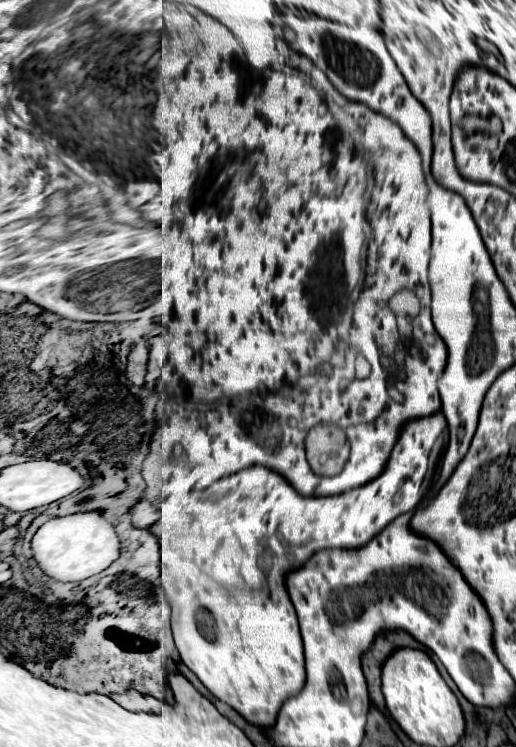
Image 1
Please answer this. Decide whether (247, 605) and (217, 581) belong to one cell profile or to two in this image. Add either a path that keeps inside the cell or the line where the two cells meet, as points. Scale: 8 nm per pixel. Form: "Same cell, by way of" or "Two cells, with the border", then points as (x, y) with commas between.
Same cell, by way of (232, 590)

